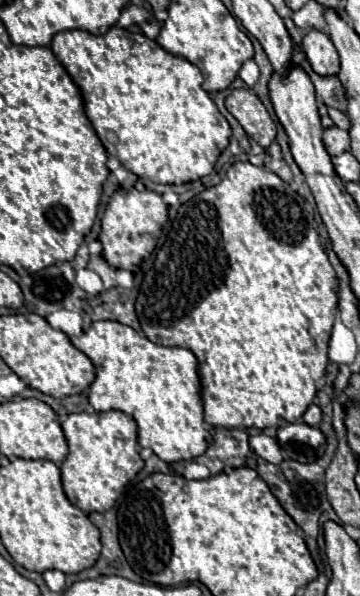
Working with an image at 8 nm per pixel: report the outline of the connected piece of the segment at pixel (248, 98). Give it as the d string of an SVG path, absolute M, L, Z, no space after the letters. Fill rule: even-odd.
M249 88L233 90L227 96L225 106L259 146L267 148L275 140L275 124L259 96Z

